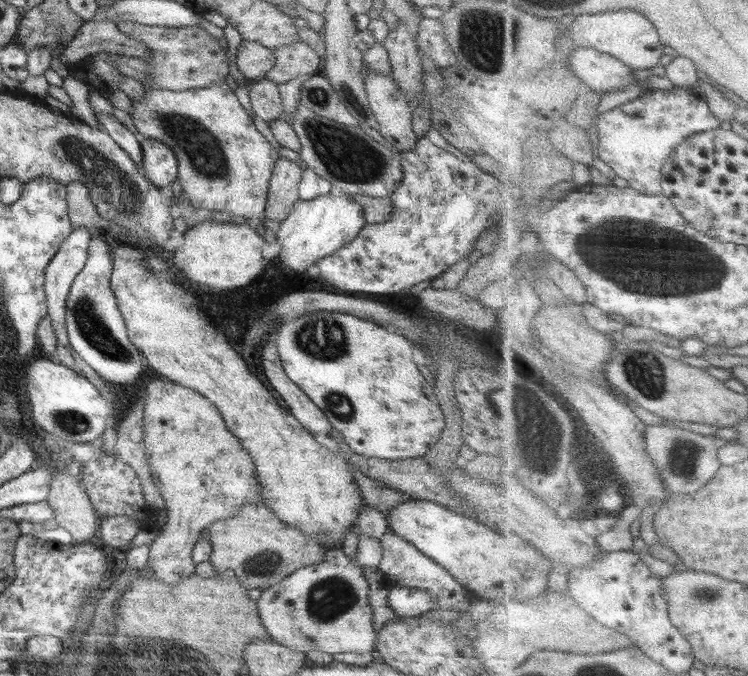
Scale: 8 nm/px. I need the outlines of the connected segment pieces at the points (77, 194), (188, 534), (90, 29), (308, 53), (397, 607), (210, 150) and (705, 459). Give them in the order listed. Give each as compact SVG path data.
M72 182L66 188L69 219L73 228L87 228L93 234L103 233L110 222L98 214L89 197L89 188L78 182Z
M144 374L144 394L142 400L144 402L144 417L142 418L144 423L144 455L146 455L147 463L150 466L150 470L156 473L156 476L160 479L161 487L158 488L162 498L162 505L166 512L166 522L163 525L161 534L158 534L154 541L149 544L149 562L147 569L150 569L156 579L160 579L168 584L176 584L181 578L191 575L195 572L195 562L192 560L191 552L193 551L196 541L199 539L200 532L204 528L208 528L210 524L217 522L218 520L226 520L232 518L240 512L240 509L246 503L254 503L260 505L260 493L261 487L255 479L255 468L252 457L248 455L248 451L240 444L240 439L235 434L232 434L226 428L225 422L222 419L220 412L209 402L204 396L200 396L196 392L180 386L180 384L174 384L174 382L157 376L146 376Z
M88 20L76 32L72 42L56 54L55 66L52 67L68 68L68 66L87 58L87 56L104 51L144 60L147 59L147 54L151 53L151 50L144 43L128 39L120 33L116 23L107 20L98 22Z
M294 42L273 50L275 63L265 78L282 84L321 72L323 58L305 42Z
M392 586L388 591L387 601L397 616L416 617L435 605L435 598L429 592L406 587Z
M224 80L206 88L182 92L149 89L142 101L131 102L130 116L142 138L157 140L168 146L177 158L177 178L183 194L194 208L227 212L241 220L263 220L269 182L275 162L281 157L266 138L258 132L244 106Z
M671 422L648 427L647 441L648 453L657 464L659 475L671 495L696 494L706 484L712 483L724 465L720 461L719 451L730 444L730 441L724 438L704 436Z

